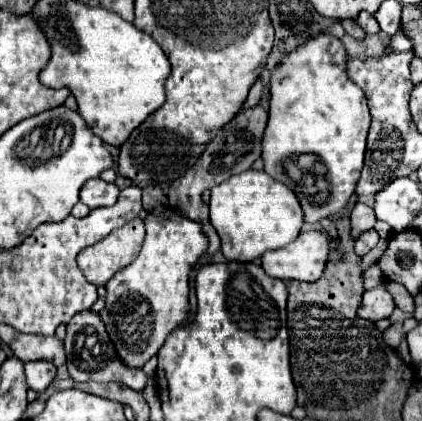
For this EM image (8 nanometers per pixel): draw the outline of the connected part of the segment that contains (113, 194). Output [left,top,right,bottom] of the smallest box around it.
[81,179,119,209]

